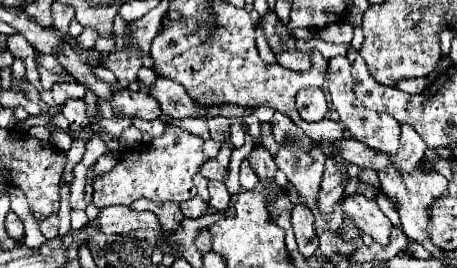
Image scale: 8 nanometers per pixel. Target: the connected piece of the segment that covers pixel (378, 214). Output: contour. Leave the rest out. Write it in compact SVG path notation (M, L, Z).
M350 195L340 201L344 209L344 219L354 219L356 225L370 235L376 243L386 247L390 243L390 219L380 211L376 201L370 201L362 195Z

